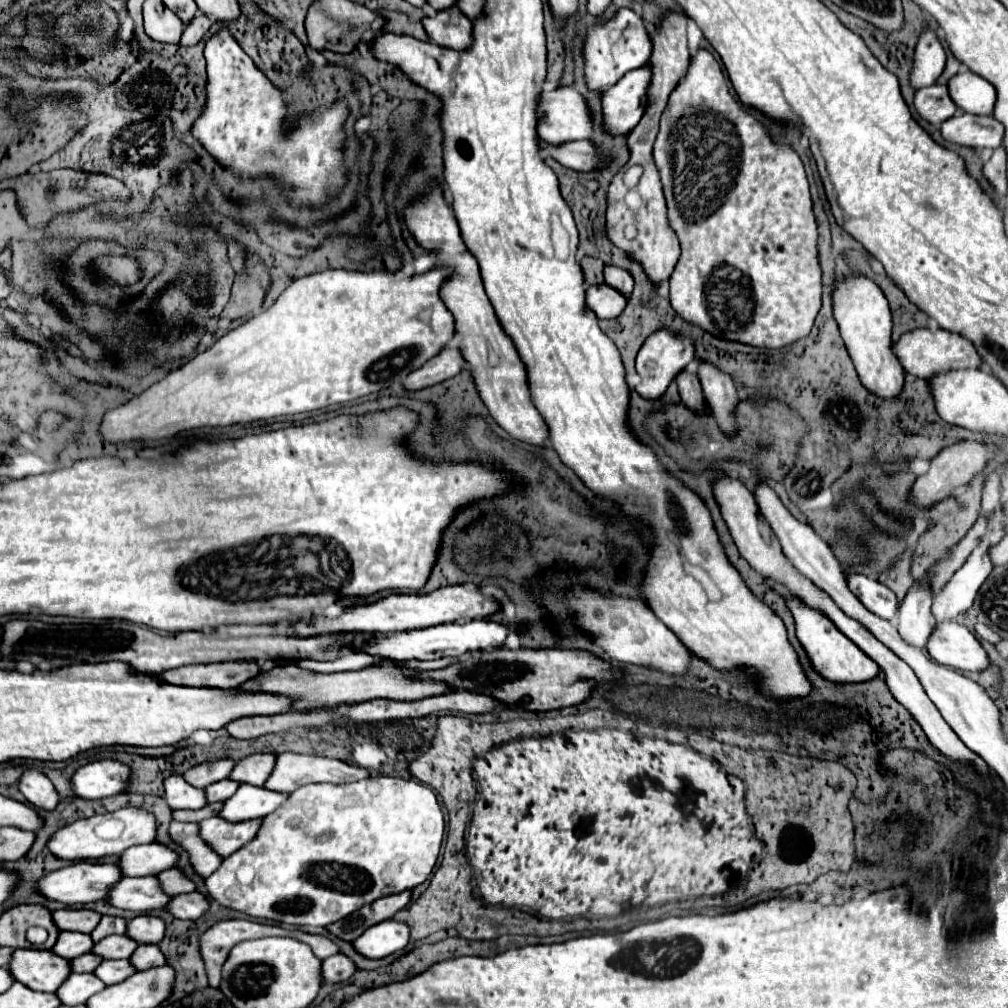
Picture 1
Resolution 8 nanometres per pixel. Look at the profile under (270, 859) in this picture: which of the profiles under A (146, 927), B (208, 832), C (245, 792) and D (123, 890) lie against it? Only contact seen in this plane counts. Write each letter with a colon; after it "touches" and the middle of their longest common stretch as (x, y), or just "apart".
A: apart
B: touches (246, 842)
C: touches (277, 807)
D: apart

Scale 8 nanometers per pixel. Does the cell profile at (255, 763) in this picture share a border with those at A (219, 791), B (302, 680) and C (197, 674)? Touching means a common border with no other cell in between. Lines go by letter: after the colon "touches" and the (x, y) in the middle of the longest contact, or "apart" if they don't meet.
A: touches (233, 780)
B: apart
C: apart

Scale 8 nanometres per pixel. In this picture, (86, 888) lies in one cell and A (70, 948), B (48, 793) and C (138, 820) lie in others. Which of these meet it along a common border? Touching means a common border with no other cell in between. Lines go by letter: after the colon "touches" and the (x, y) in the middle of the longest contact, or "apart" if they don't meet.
A: apart
B: apart
C: touches (86, 860)

